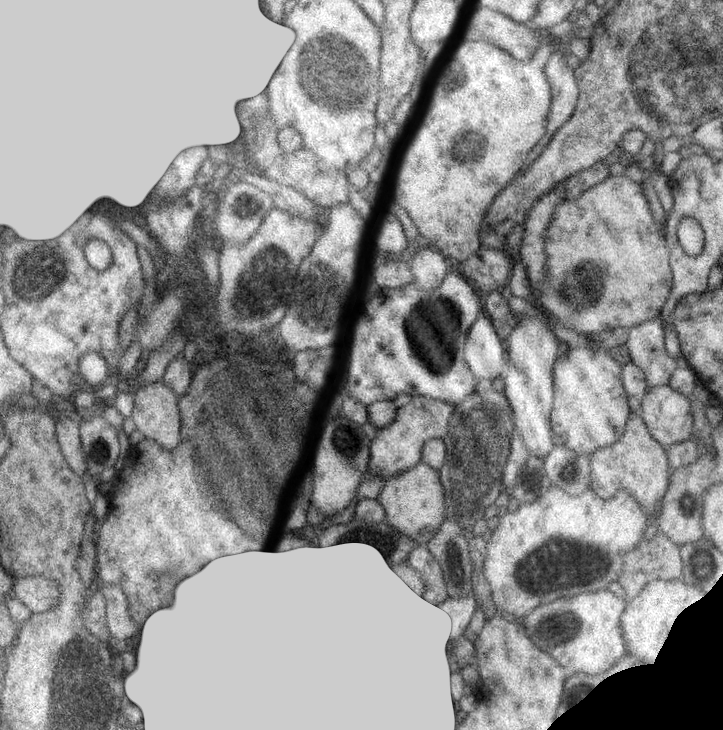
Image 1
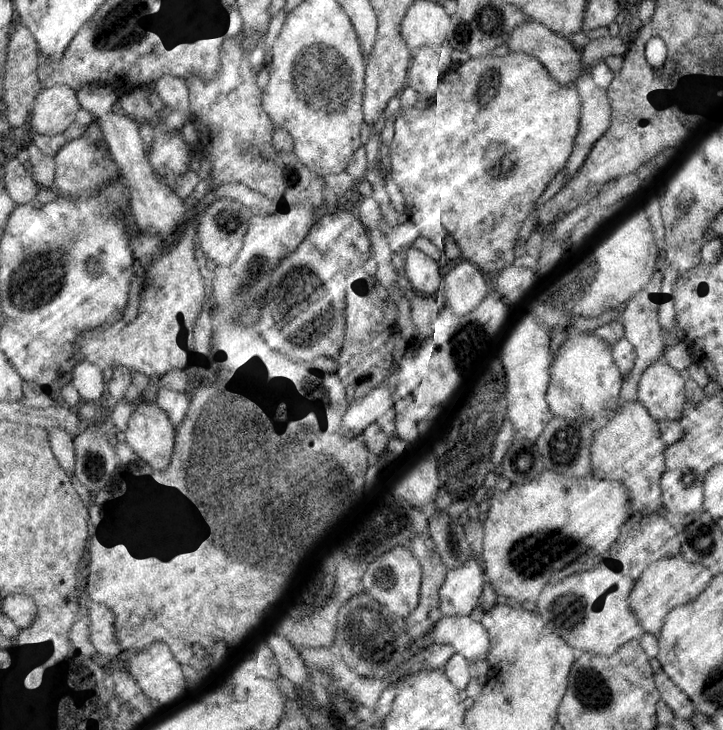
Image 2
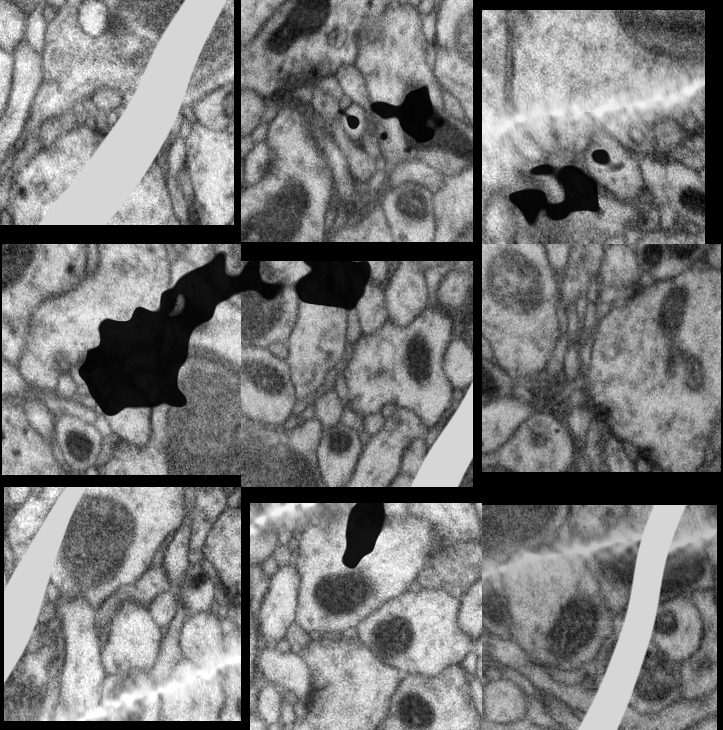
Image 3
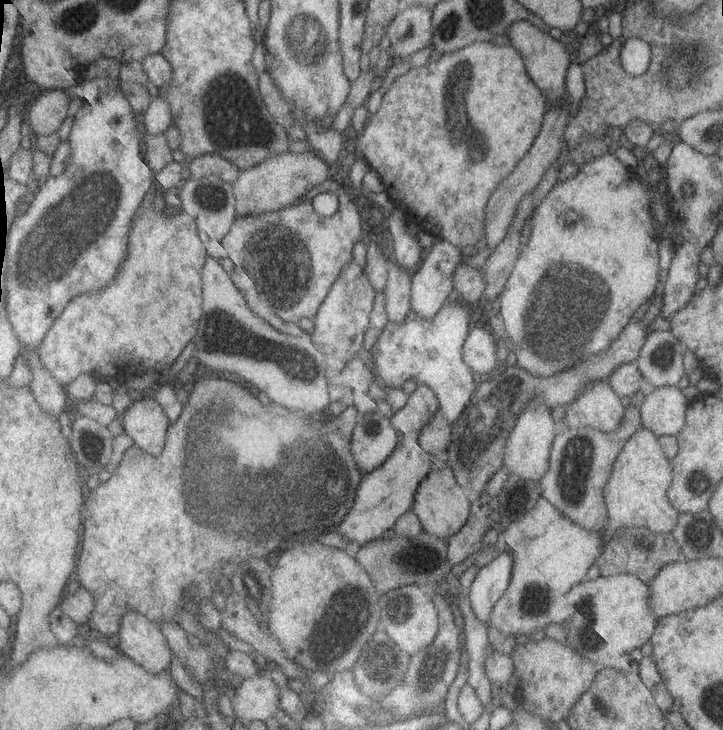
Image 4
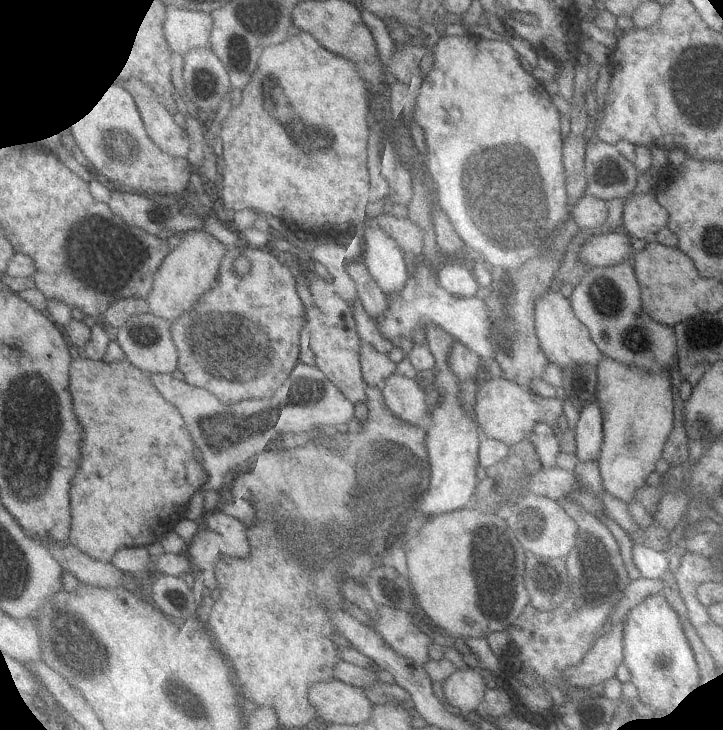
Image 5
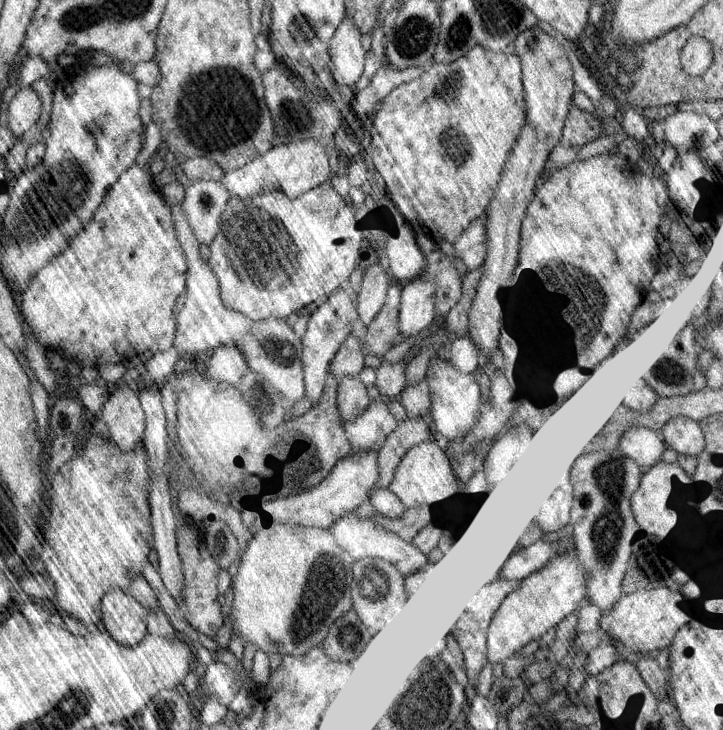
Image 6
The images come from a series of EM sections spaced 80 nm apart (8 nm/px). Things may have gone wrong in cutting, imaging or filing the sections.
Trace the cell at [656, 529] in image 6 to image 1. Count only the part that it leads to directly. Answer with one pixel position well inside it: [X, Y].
[636, 463]

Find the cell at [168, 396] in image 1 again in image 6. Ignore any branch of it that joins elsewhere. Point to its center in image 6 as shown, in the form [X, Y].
[124, 416]

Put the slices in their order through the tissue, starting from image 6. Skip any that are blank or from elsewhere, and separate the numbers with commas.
6, 5, 4, 3, 2, 1

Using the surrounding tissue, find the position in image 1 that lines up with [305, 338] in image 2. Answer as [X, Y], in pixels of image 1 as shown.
[321, 325]

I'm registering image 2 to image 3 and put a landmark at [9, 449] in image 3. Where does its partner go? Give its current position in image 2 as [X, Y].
[22, 459]

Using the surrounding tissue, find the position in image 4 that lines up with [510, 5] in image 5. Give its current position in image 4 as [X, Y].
[680, 165]

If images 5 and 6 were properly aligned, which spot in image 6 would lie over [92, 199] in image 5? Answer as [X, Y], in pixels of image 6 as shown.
[253, 63]

